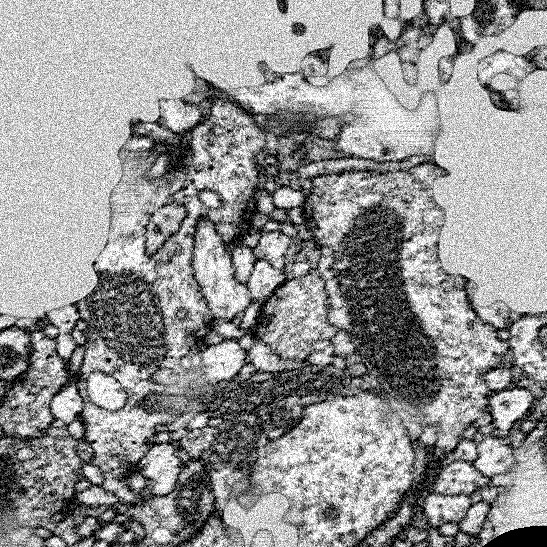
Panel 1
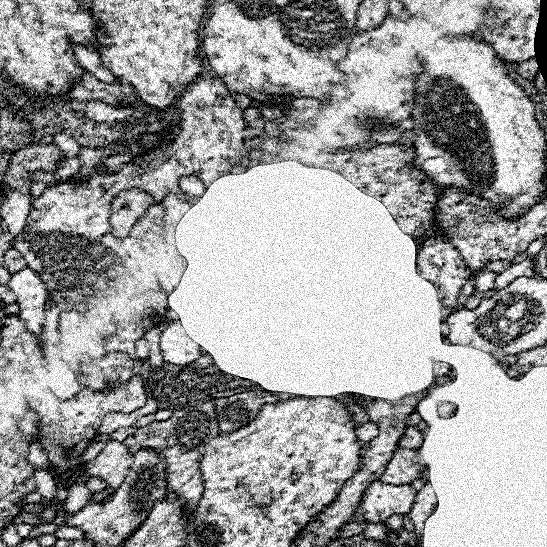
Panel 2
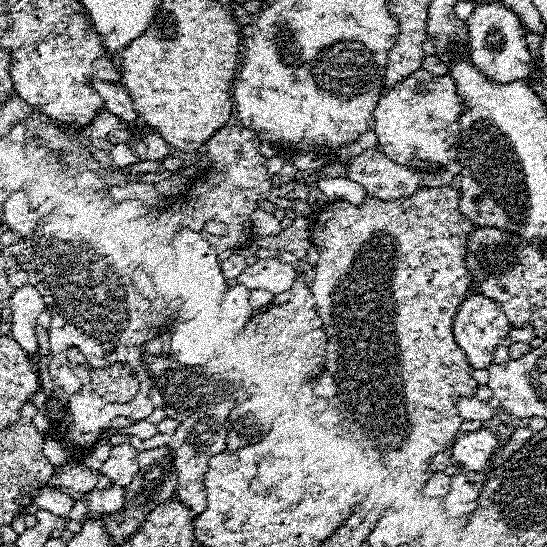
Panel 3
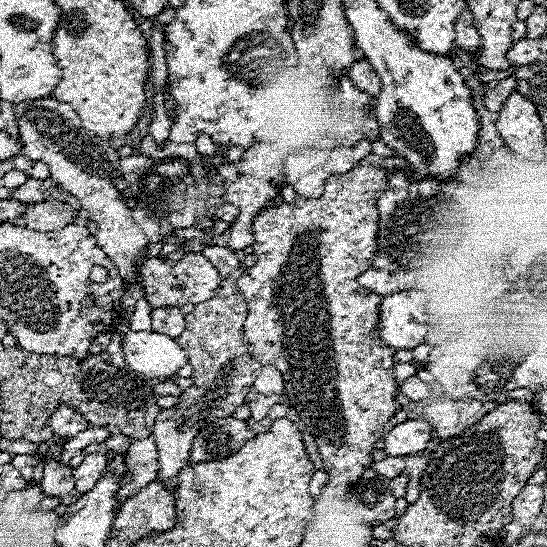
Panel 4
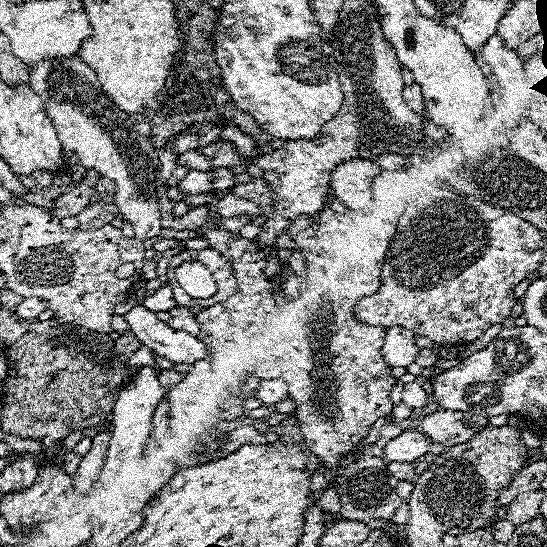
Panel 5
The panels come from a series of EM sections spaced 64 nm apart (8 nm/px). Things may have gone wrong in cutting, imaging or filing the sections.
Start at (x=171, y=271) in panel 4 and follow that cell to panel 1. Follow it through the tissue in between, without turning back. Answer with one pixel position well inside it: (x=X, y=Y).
(x=273, y=248)

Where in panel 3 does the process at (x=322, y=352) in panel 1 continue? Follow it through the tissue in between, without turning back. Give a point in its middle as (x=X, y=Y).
(x=304, y=397)

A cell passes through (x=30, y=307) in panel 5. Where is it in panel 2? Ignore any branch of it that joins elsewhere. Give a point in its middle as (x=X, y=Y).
(x=30, y=291)

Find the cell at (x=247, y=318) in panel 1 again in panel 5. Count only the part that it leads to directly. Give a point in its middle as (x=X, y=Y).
(x=181, y=348)

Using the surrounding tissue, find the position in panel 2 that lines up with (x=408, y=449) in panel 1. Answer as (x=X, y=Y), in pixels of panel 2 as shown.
(x=354, y=441)

